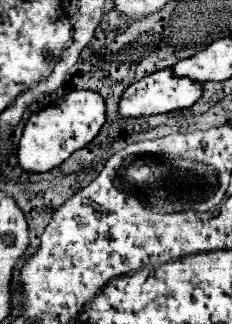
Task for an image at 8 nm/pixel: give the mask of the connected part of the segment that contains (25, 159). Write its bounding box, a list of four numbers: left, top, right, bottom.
[18,91,106,171]

